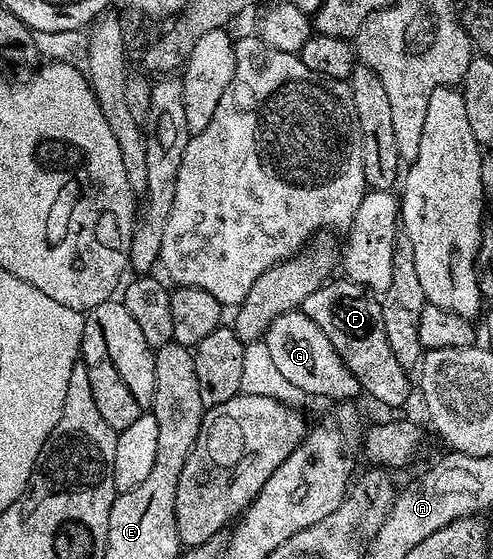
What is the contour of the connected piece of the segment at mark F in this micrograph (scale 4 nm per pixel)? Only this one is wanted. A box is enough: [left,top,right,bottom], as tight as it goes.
[301,277,410,407]

